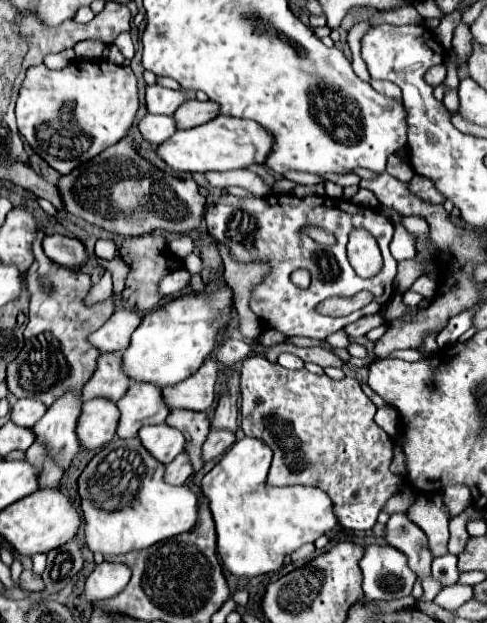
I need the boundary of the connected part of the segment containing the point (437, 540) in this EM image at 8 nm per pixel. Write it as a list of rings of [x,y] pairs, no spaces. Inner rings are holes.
[[[439,493],[433,495],[417,495],[415,505],[407,511],[407,515],[413,519],[415,525],[419,525],[427,539],[429,547],[435,557],[447,553],[447,539],[449,539],[449,521],[451,513],[445,507]]]

